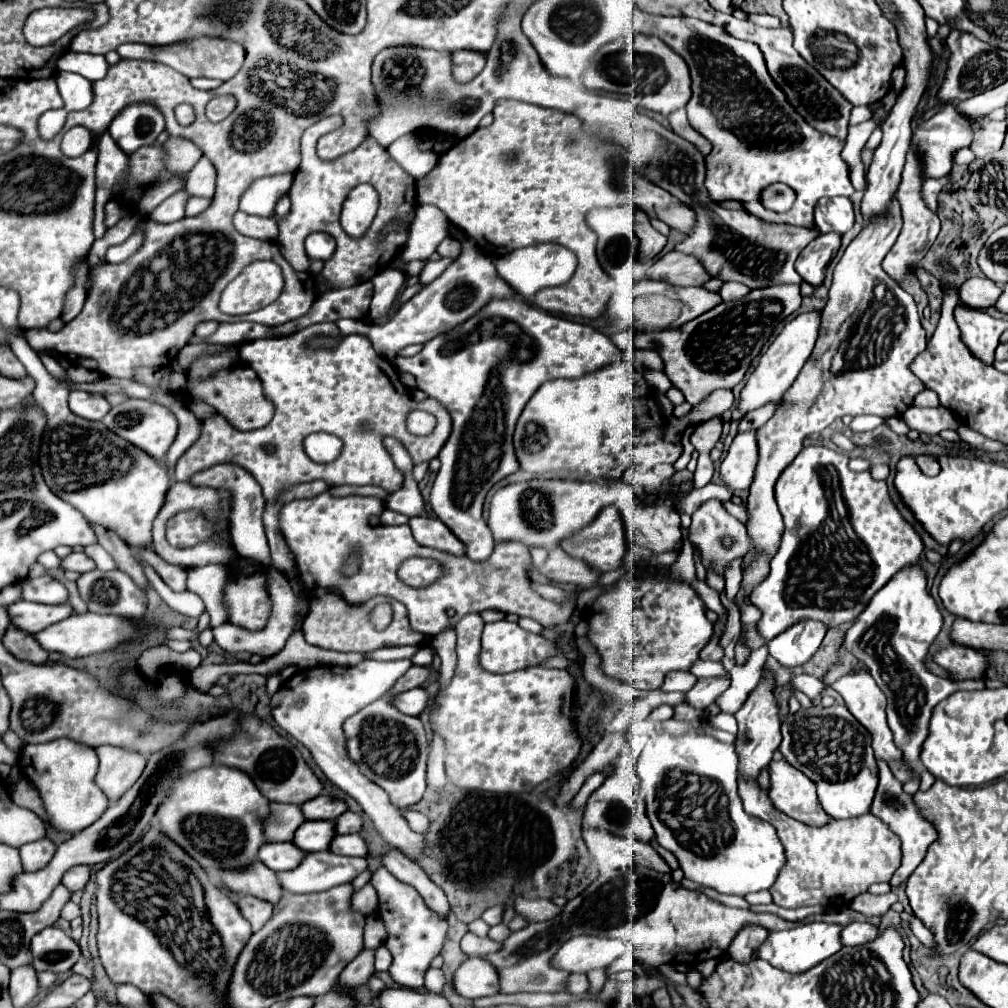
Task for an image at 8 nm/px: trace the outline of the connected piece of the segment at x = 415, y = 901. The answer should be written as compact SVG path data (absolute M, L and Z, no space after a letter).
M384 866L374 872L372 884L382 888L382 892L378 892L378 898L380 898L378 916L384 920L388 936L390 936L384 942L384 946L394 956L394 962L388 972L390 972L392 980L396 984L400 984L402 988L420 990L420 988L424 988L424 974L426 974L432 958L438 956L438 952L444 944L448 922L434 916L434 912L430 912L430 908L426 908L422 896L418 896L418 892L414 888L410 888L408 884L394 878L394 874L390 874Z

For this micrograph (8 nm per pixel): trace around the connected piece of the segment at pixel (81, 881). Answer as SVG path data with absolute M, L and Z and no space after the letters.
M74 866L62 876L62 884L70 892L76 892L76 890L82 890L86 886L88 878L90 878L90 868L88 866Z

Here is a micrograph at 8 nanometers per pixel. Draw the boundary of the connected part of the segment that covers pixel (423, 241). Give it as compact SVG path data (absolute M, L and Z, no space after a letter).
M418 206L416 208L416 220L410 228L410 240L398 254L396 266L406 266L412 260L428 260L444 236L448 236L446 228L450 226L450 220L446 218L440 208L434 206Z

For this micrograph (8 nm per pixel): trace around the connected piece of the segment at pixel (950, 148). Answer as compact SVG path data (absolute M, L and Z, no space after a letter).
M946 106L942 112L934 114L930 120L926 120L924 124L920 124L916 130L914 130L914 136L912 136L912 146L918 154L918 162L922 166L922 178L928 180L928 178L942 178L950 172L950 166L952 166L952 154L962 148L962 146L970 146L972 142L972 124L960 116L954 106Z

